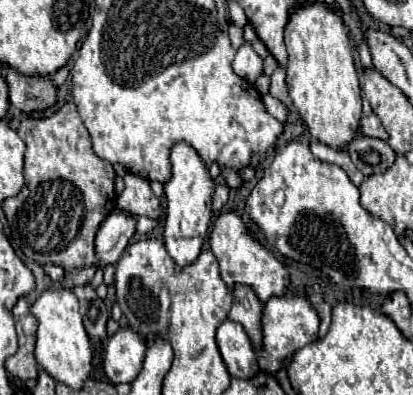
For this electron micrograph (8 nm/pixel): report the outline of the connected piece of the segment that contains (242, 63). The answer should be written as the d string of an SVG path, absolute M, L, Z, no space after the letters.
M250 25L244 27L244 43L240 45L234 61L232 61L232 69L236 75L240 75L242 79L246 79L248 83L254 83L260 75L262 75L262 57L252 49L252 41L256 39L256 33Z

